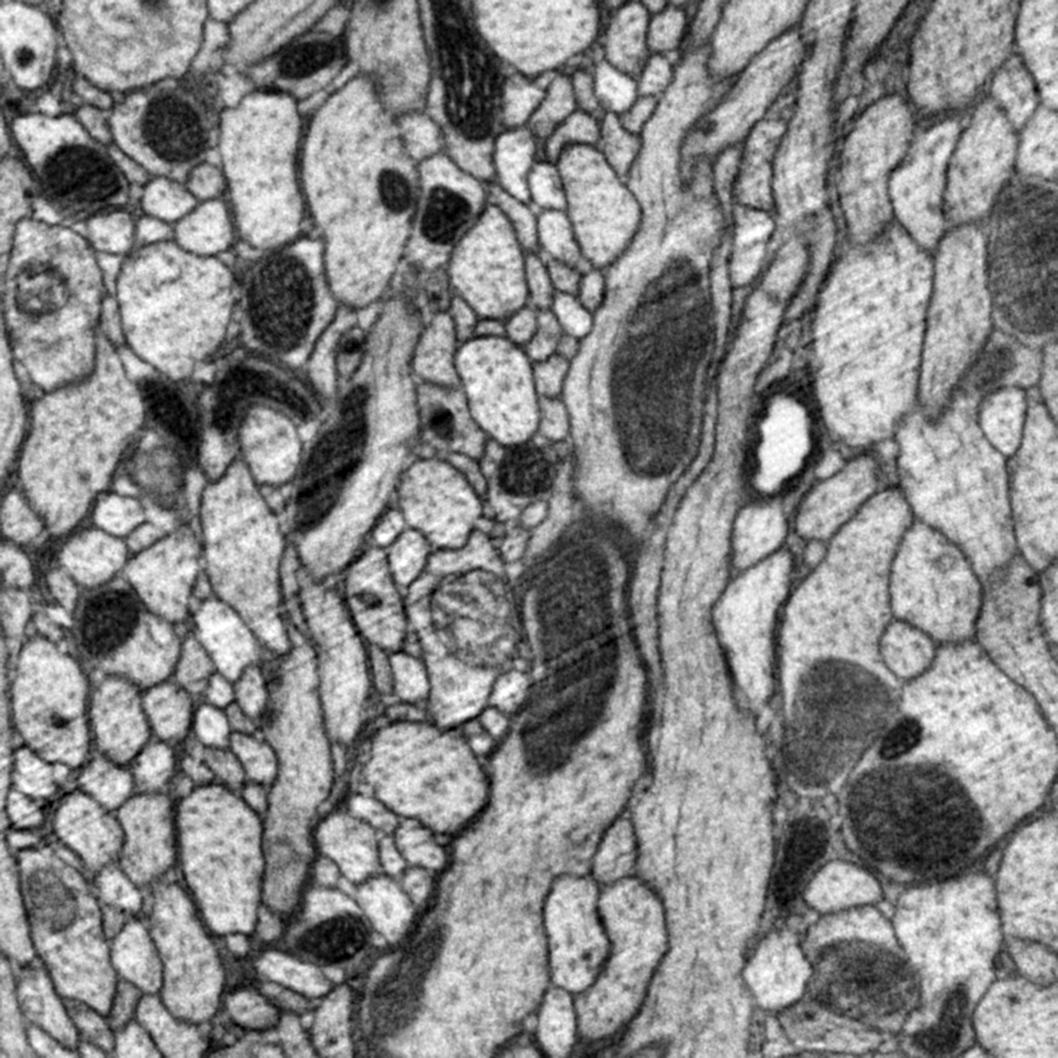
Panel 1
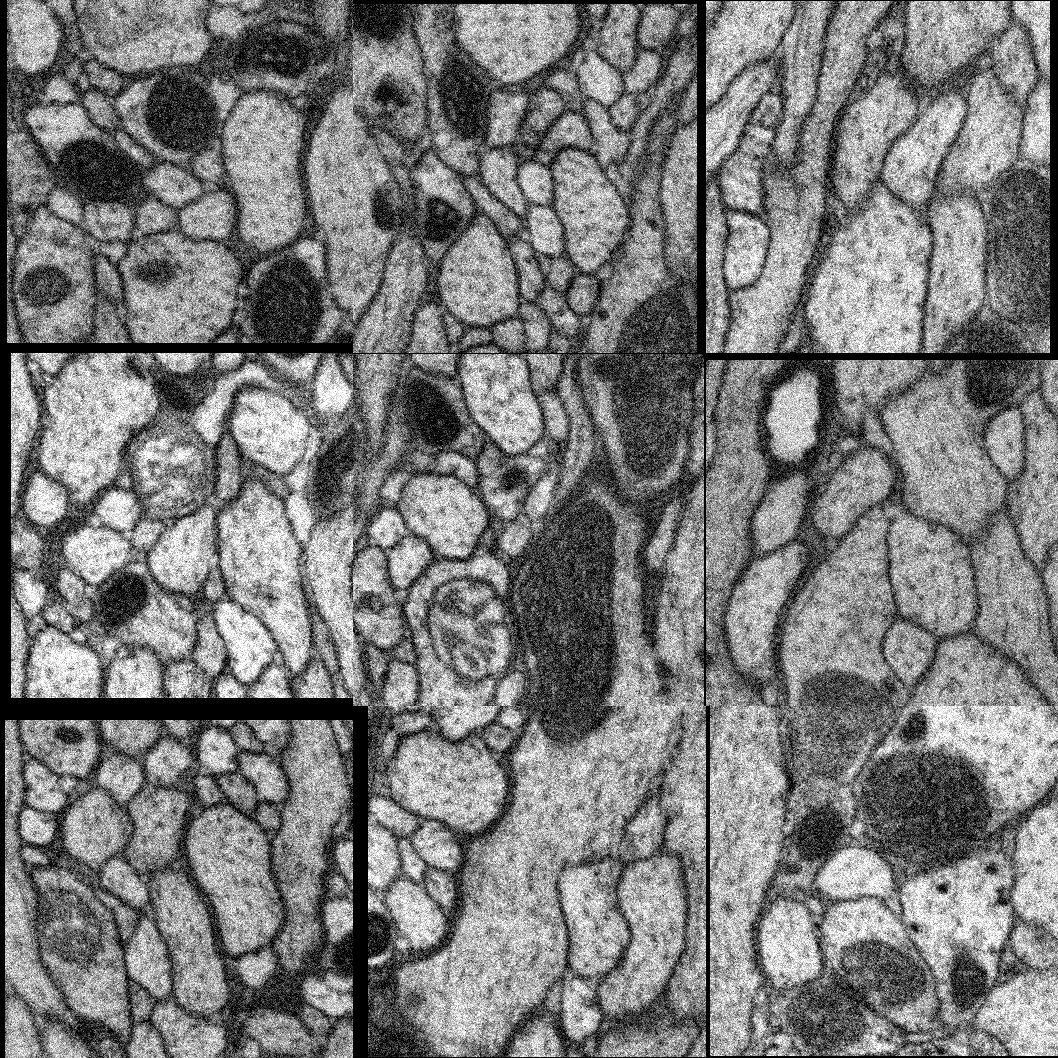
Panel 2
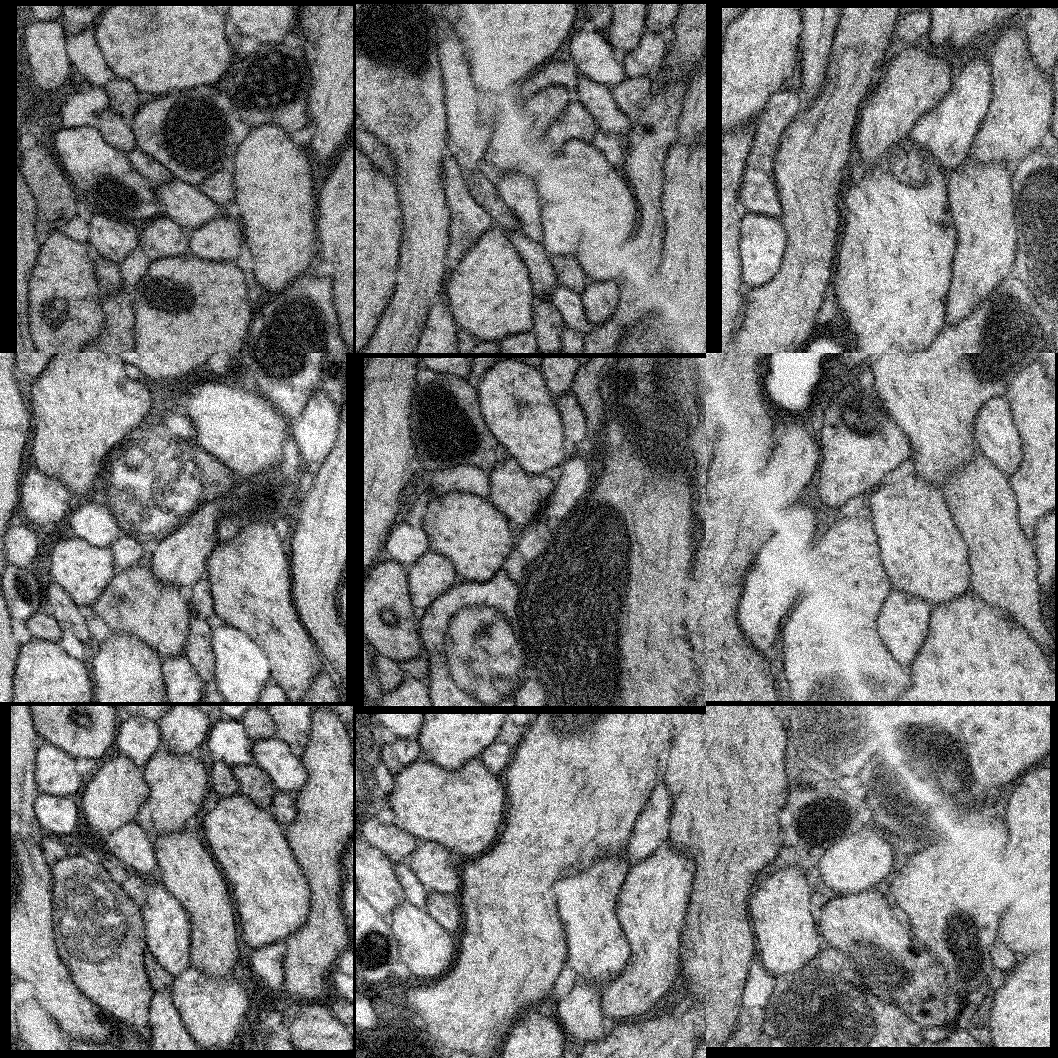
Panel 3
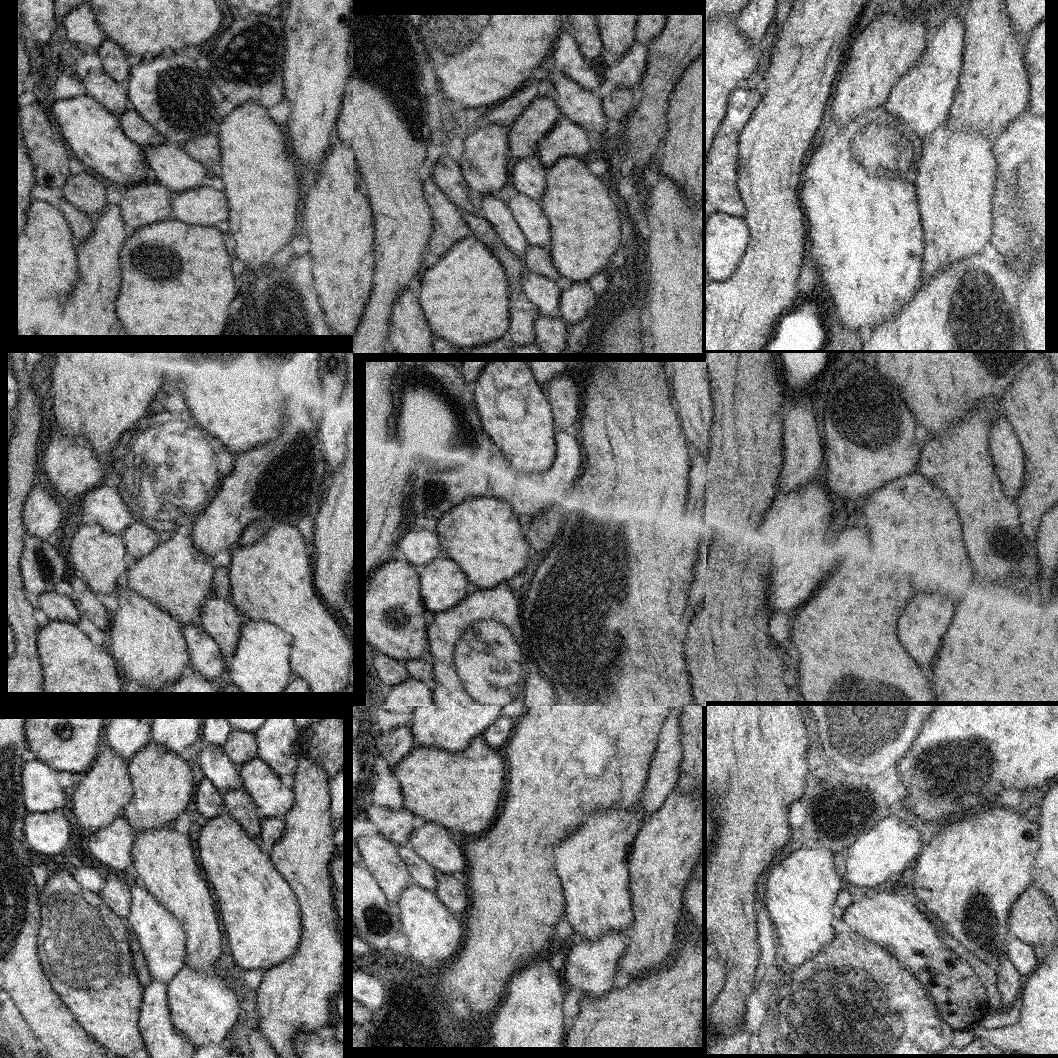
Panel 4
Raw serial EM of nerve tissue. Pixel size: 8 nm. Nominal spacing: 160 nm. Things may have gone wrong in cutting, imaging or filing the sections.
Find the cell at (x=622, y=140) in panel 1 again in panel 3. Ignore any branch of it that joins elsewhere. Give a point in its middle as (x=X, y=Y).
(x=597, y=97)

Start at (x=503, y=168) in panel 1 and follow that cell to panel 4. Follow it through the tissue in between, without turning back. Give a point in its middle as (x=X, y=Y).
(x=495, y=211)

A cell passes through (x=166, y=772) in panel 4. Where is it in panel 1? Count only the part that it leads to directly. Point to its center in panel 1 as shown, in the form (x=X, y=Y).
(x=148, y=821)

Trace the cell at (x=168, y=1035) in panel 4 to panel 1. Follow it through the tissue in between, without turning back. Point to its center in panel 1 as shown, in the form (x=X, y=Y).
(x=136, y=1054)

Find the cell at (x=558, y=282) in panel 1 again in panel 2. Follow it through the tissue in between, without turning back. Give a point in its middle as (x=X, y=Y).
(x=558, y=271)

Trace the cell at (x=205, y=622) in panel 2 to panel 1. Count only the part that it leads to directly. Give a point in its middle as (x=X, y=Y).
(x=195, y=668)

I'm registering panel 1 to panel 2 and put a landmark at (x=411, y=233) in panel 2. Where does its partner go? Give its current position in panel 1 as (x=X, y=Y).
(x=419, y=229)

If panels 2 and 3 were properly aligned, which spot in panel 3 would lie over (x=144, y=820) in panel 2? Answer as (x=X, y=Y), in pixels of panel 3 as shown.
(x=155, y=804)

